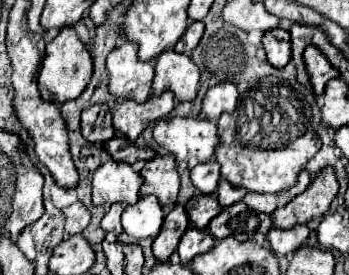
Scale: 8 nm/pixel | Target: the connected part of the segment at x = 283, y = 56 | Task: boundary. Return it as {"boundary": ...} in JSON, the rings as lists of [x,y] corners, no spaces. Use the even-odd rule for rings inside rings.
{"boundary":[[[273,29],[263,35],[263,49],[267,53],[267,61],[273,67],[285,67],[291,59],[291,41],[285,29]]]}

